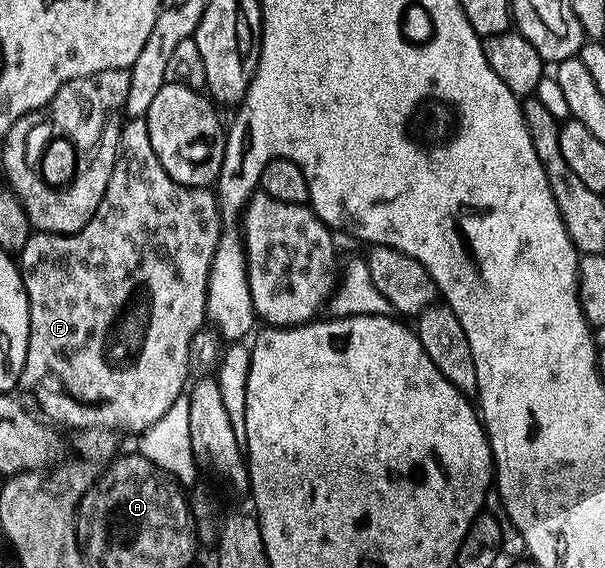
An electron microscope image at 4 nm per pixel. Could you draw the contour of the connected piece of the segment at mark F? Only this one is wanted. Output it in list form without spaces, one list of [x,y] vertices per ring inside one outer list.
[[[133,117],[124,120],[119,131],[119,155],[115,159],[113,175],[109,179],[109,188],[106,189],[105,199],[101,199],[101,207],[97,207],[93,219],[89,219],[89,223],[85,223],[85,227],[81,227],[81,231],[77,231],[76,233],[32,232],[29,243],[25,243],[23,250],[17,254],[19,274],[23,277],[23,286],[27,292],[27,302],[29,303],[29,347],[25,351],[25,367],[19,376],[19,385],[25,392],[32,393],[32,395],[35,396],[36,403],[43,408],[44,414],[42,413],[42,416],[44,418],[50,419],[52,422],[60,421],[60,423],[55,422],[60,426],[72,425],[72,427],[75,428],[75,431],[82,431],[84,429],[109,429],[112,431],[120,431],[119,429],[124,429],[127,433],[138,435],[144,433],[144,431],[149,427],[153,427],[153,423],[157,423],[157,419],[161,419],[161,415],[165,415],[165,411],[169,411],[169,407],[173,407],[173,403],[177,403],[177,399],[184,396],[185,390],[189,385],[189,380],[187,381],[187,368],[189,368],[190,365],[193,365],[191,340],[195,338],[196,333],[200,332],[202,325],[199,324],[204,324],[207,316],[207,280],[209,279],[211,264],[213,263],[213,255],[217,251],[220,232],[221,218],[219,216],[219,203],[216,194],[207,187],[194,189],[193,187],[185,187],[181,183],[169,179],[165,167],[161,167],[161,159],[157,159],[157,151],[153,151],[153,143],[149,143],[149,127],[147,126],[147,118]]]

